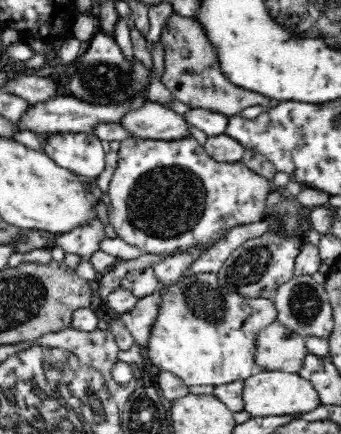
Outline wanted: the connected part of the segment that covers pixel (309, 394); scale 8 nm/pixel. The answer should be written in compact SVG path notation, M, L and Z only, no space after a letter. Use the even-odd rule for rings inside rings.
M268 370L262 373L249 376L244 381L243 387L244 410L249 412L253 417L285 416L296 417L298 413L303 413L316 409L321 405L319 393L315 392L311 382L303 379L298 373L285 373L283 371Z

